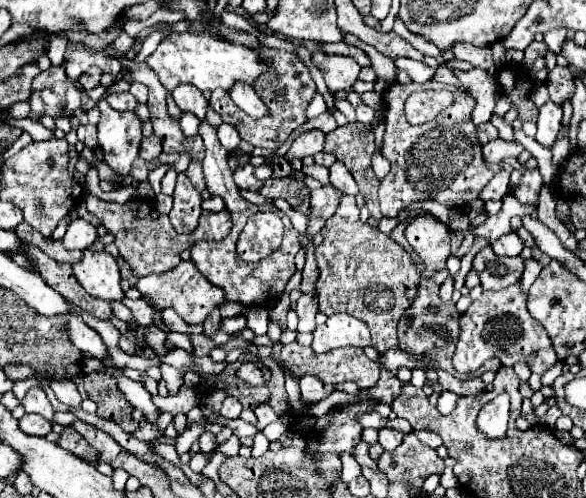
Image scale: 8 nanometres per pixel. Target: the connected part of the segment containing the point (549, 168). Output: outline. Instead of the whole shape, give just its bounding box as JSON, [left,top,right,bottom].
[514,129,557,184]

